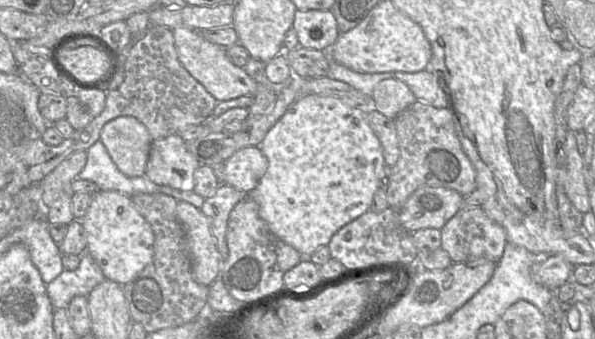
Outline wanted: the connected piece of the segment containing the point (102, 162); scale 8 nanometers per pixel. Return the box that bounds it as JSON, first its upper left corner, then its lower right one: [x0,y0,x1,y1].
[77,141,204,208]

